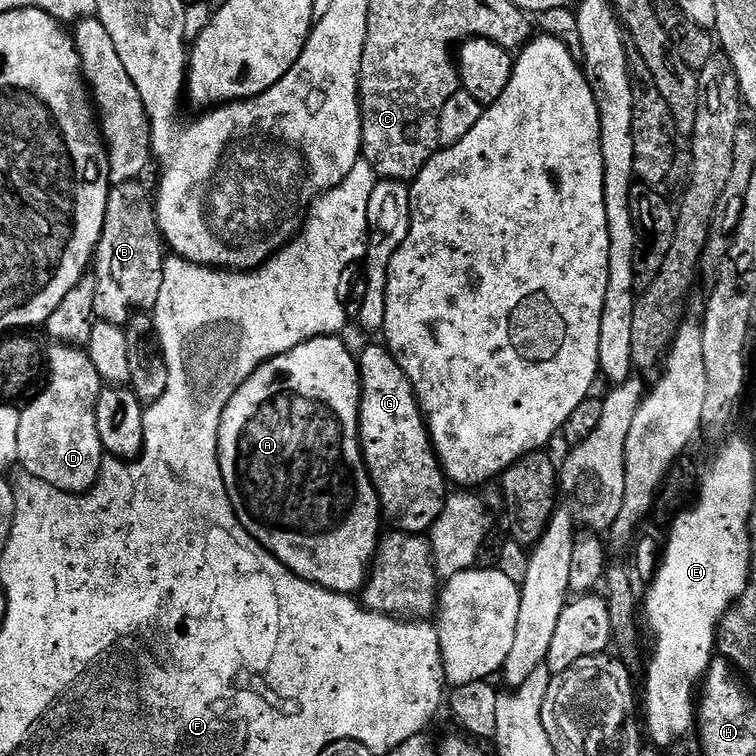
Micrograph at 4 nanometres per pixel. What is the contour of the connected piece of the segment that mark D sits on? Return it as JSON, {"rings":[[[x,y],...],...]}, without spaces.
{"rings":[[[56,346],[53,352],[49,351],[46,356],[46,383],[43,385],[42,391],[35,400],[27,401],[26,407],[20,412],[20,421],[18,422],[18,464],[27,475],[38,478],[42,482],[46,482],[51,488],[57,488],[63,492],[74,492],[83,494],[90,491],[100,479],[100,467],[104,464],[106,453],[102,442],[98,438],[98,422],[96,421],[96,407],[98,406],[98,398],[102,391],[102,381],[98,370],[94,370],[94,362],[90,362],[87,351],[80,346]]]}

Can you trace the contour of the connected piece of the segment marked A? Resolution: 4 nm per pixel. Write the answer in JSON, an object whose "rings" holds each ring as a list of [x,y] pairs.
{"rings":[[[339,335],[315,336],[312,340],[294,346],[294,350],[260,364],[258,370],[254,370],[254,374],[246,378],[243,386],[237,388],[222,414],[218,430],[218,455],[220,455],[224,485],[241,526],[274,559],[281,560],[295,576],[301,576],[311,584],[322,586],[331,592],[356,594],[363,589],[370,575],[370,565],[376,555],[376,545],[382,539],[382,531],[380,532],[382,513],[376,487],[372,485],[368,468],[364,464],[364,451],[360,448],[360,366],[354,352],[351,352],[340,339]]]}

